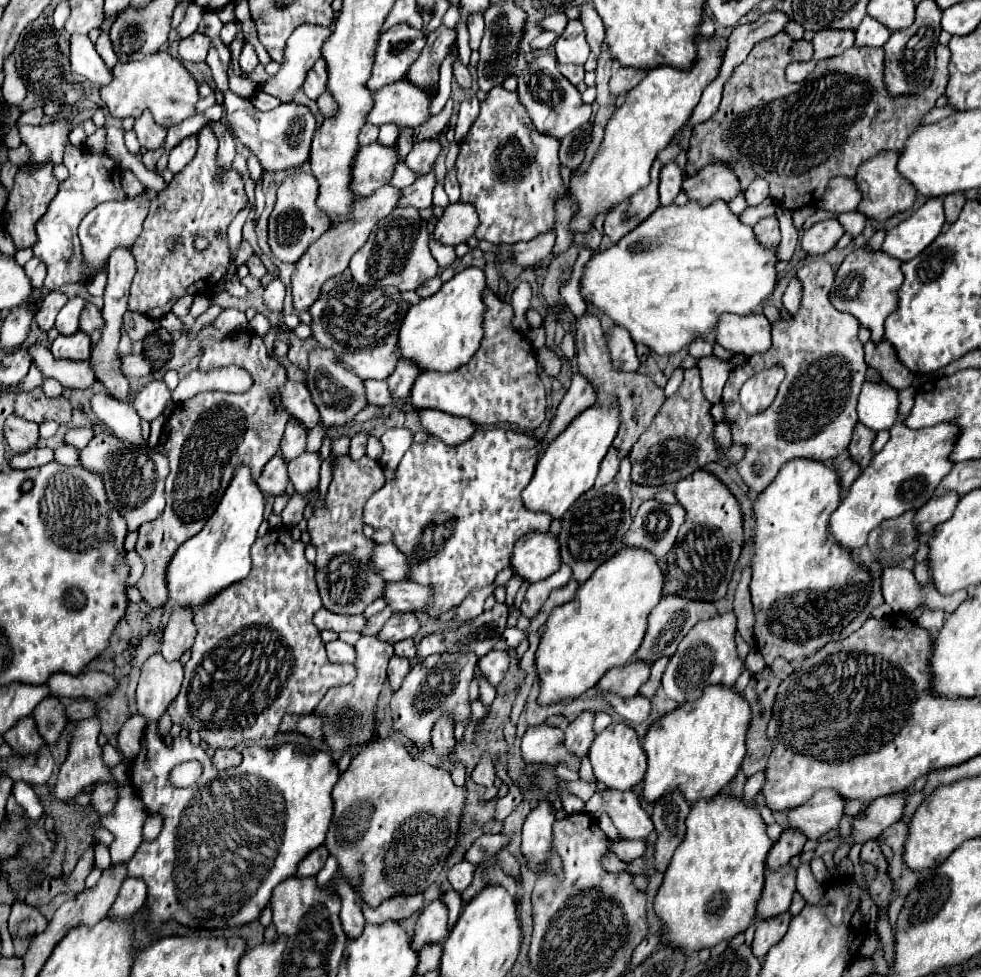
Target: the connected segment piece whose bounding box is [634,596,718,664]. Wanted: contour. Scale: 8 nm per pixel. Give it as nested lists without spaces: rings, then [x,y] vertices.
[[[680,596],[662,598],[660,604],[648,616],[646,636],[644,636],[638,652],[634,654],[634,660],[644,662],[644,664],[654,664],[662,656],[672,656],[678,648],[678,642],[682,642],[682,638],[694,628],[694,624],[698,624],[700,620],[706,620],[706,618],[714,618],[714,616],[718,616],[716,604],[692,602],[692,600],[686,600],[686,598],[680,598]]]

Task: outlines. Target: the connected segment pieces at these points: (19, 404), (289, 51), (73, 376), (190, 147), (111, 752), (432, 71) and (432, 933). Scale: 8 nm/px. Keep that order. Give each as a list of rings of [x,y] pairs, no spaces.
[[[36,388],[32,392],[20,394],[16,398],[16,406],[14,406],[14,414],[42,424],[46,420],[54,420],[58,424],[70,424],[70,416],[72,416],[72,404],[68,402],[66,396],[58,396],[58,398],[48,398],[42,388]]]
[[[316,24],[298,26],[298,30],[294,30],[286,42],[282,68],[270,76],[260,90],[276,96],[282,104],[294,102],[296,92],[306,80],[306,70],[310,70],[314,62],[322,58],[322,42],[326,42],[326,38],[330,38],[330,28]]]
[[[36,342],[34,346],[28,348],[32,360],[36,362],[38,370],[48,376],[48,378],[56,378],[64,388],[90,388],[96,378],[94,372],[90,370],[90,362],[70,362],[70,360],[56,360],[50,354],[50,348],[42,346],[40,342]]]
[[[188,136],[184,138],[178,146],[174,146],[170,150],[170,156],[168,156],[168,168],[176,174],[180,172],[196,154],[196,136]]]
[[[110,744],[104,746],[104,762],[106,762],[106,766],[116,766],[116,764],[120,764],[122,760],[124,760],[124,756],[122,756],[120,750],[116,750],[116,748],[110,746]]]
[[[440,26],[436,32],[432,32],[426,38],[426,46],[422,48],[422,54],[418,60],[410,66],[406,72],[406,80],[414,82],[414,86],[426,86],[430,94],[438,94],[438,72],[442,66],[442,60],[448,56],[448,46],[454,42],[454,30],[446,30]]]
[[[434,900],[430,906],[426,906],[414,928],[412,950],[418,952],[422,946],[442,944],[448,936],[446,922],[448,922],[448,908],[440,900]]]

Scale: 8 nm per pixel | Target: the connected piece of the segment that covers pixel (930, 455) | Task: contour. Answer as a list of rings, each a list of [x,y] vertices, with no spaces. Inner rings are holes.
[[[902,422],[890,430],[890,440],[882,452],[874,454],[868,468],[854,480],[848,496],[840,502],[836,512],[830,516],[828,532],[836,542],[848,550],[858,550],[868,542],[870,530],[880,522],[896,518],[906,510],[922,508],[934,494],[940,480],[952,470],[948,454],[958,438],[958,428],[950,422],[936,424],[932,428],[910,430]]]

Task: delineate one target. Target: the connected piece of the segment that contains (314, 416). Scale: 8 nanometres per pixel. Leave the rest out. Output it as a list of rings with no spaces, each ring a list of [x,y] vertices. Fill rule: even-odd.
[[[286,380],[272,396],[276,396],[276,394],[280,394],[280,402],[292,420],[298,420],[306,428],[314,428],[318,424],[320,414],[310,398],[306,384]]]

